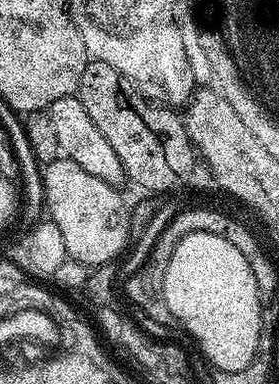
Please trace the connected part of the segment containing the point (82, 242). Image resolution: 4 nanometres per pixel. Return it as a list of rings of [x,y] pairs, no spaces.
[[[56,158],[50,166],[44,167],[44,205],[49,206],[48,217],[63,232],[63,244],[67,244],[70,258],[94,268],[113,264],[124,255],[130,245],[125,239],[125,210],[117,202],[117,194],[108,182],[99,180],[79,168],[70,158]]]

